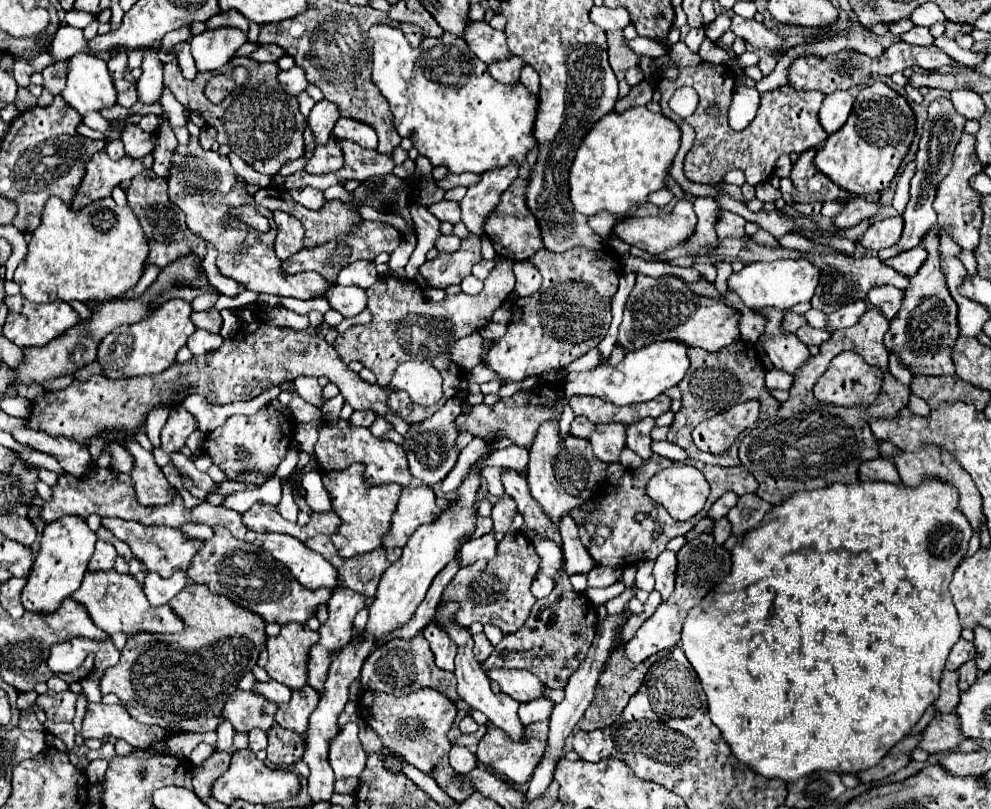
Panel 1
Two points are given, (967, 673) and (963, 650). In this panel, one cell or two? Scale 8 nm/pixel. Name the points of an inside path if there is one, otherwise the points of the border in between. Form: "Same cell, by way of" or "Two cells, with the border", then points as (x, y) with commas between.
Two cells, with the border (957, 671), (963, 664), (965, 664), (965, 662), (975, 659)

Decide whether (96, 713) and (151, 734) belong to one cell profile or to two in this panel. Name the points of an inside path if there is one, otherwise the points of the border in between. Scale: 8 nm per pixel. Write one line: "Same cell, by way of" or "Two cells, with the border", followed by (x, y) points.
Same cell, by way of (124, 726)

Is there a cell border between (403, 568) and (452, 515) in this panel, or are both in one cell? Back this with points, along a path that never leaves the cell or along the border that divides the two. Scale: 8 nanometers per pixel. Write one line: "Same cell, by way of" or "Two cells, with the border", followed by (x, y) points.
Same cell, by way of (428, 547)

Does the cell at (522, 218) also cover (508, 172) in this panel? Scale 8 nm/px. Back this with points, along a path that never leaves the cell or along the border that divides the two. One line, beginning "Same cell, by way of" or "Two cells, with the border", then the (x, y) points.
Two cells, with the border (484, 235), (483, 226), (485, 225), (485, 220), (487, 220), (487, 218), (493, 213), (493, 210), (497, 207), (501, 194), (518, 177)

